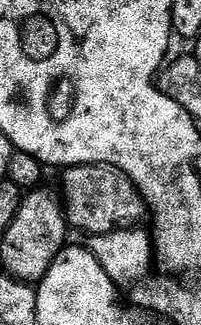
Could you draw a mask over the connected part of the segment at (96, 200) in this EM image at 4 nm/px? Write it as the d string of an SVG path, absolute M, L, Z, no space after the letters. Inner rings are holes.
M74 165L63 170L64 197L62 209L68 218L69 226L73 230L81 229L87 235L107 235L117 228L116 221L136 221L146 213L146 203L140 196L135 185L124 173L120 173L109 165Z

